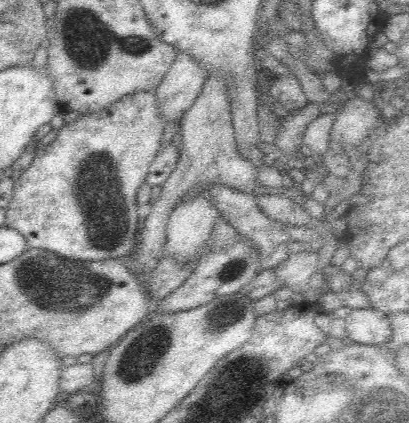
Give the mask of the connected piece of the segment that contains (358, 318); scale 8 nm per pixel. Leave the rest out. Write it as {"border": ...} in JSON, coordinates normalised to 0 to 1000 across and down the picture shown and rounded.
{"border":[[[917,728],[866,730],[844,754],[853,809],[888,816],[932,816],[956,801],[956,773],[944,740]]]}

